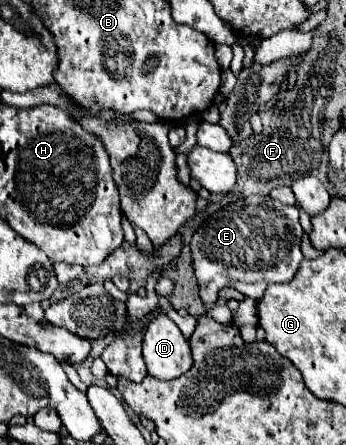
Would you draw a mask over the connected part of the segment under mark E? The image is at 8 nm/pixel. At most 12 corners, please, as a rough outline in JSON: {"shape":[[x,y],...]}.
{"shape":[[247,197],[191,239],[203,305],[259,301],[303,261],[299,211]]}

